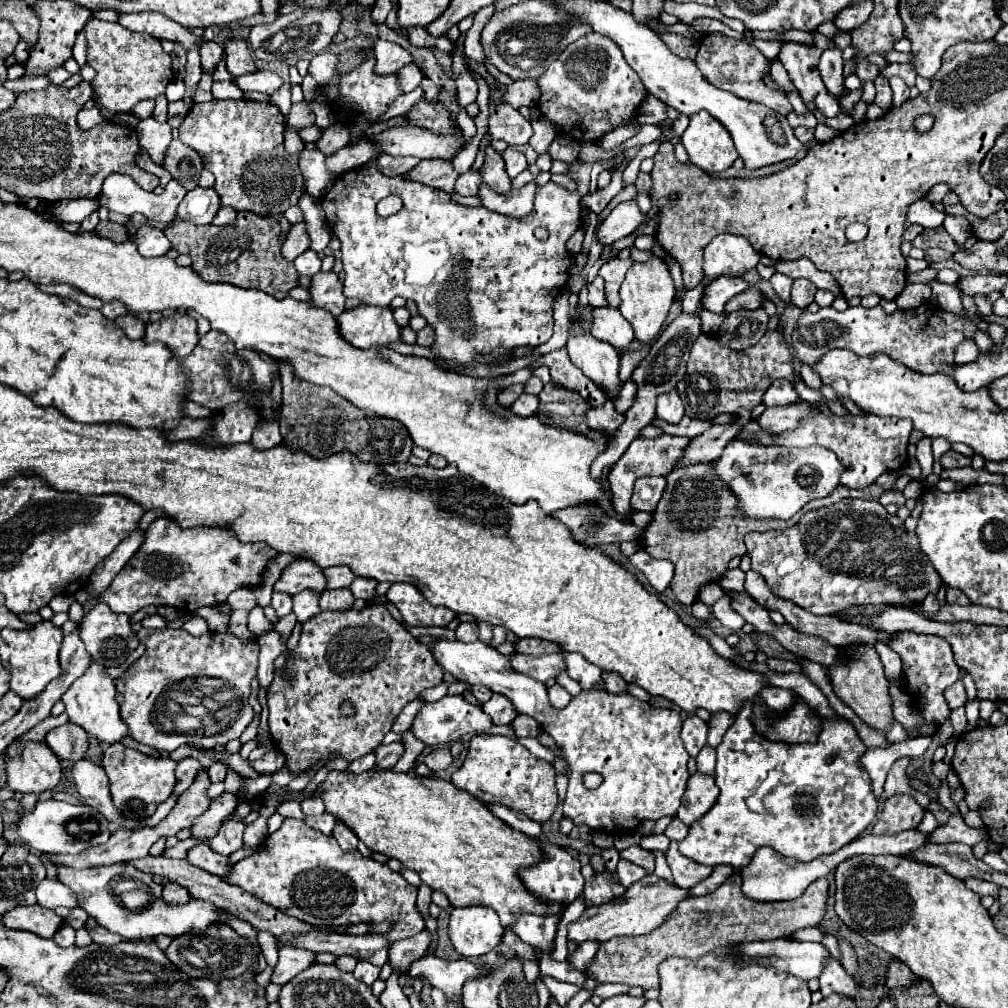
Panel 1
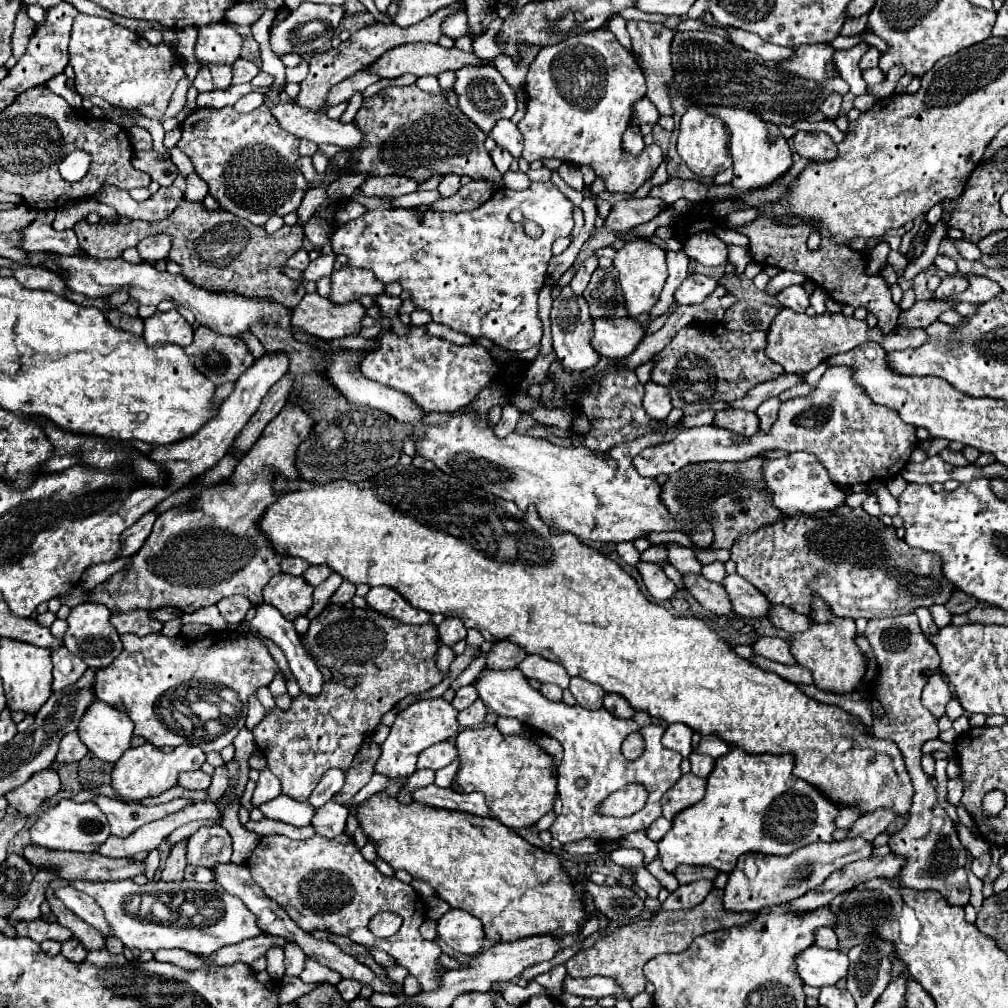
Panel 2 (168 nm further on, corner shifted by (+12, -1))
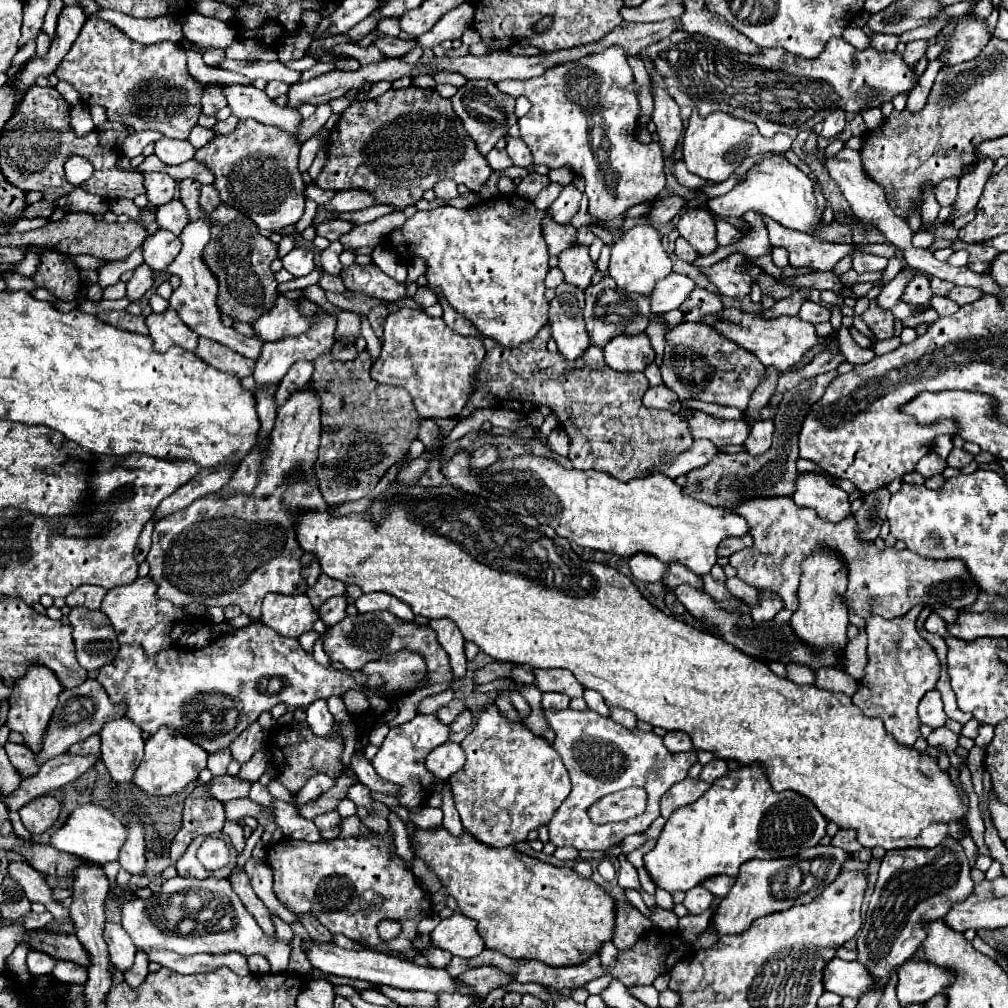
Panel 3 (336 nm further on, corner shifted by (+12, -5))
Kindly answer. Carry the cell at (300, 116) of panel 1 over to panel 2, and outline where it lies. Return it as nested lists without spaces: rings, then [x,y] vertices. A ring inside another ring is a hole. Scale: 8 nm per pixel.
[[[457,1],[449,7],[443,7],[441,11],[433,13],[429,19],[423,19],[421,23],[413,25],[413,27],[397,27],[395,23],[393,25],[383,25],[383,23],[373,23],[365,29],[359,29],[357,33],[351,35],[351,39],[339,43],[337,47],[331,47],[329,51],[325,53],[317,53],[313,55],[313,59],[309,61],[309,75],[307,79],[301,83],[301,91],[297,95],[297,105],[299,107],[305,107],[305,109],[311,109],[311,111],[321,111],[321,107],[325,107],[325,99],[331,91],[333,85],[337,85],[339,81],[347,79],[349,75],[369,67],[369,63],[375,63],[385,51],[397,47],[397,45],[403,45],[403,43],[417,43],[417,41],[423,41],[423,43],[437,43],[439,37],[443,35],[441,31],[441,23],[453,15],[453,13],[459,13],[465,9],[465,1]]]

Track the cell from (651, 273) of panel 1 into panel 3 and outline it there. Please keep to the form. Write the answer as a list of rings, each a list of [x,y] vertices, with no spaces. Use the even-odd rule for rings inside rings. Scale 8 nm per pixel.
[[[649,223],[631,227],[611,247],[609,275],[615,279],[617,287],[621,287],[623,291],[651,295],[655,283],[659,279],[665,279],[669,273],[671,273],[671,259],[669,259],[669,255],[665,253],[665,249],[661,245],[661,237],[659,237],[657,229]]]

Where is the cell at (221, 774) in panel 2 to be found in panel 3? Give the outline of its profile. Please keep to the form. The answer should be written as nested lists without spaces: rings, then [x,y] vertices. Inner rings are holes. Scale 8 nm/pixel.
[[[221,749],[221,751],[209,755],[207,767],[213,773],[213,777],[219,777],[219,775],[225,775],[229,761],[231,761],[231,751],[229,749]]]

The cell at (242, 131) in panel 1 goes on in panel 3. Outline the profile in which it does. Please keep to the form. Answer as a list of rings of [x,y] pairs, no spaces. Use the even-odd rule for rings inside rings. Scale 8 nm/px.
[[[245,119],[239,121],[231,135],[217,135],[203,149],[197,149],[195,159],[215,173],[213,185],[221,201],[249,215],[259,229],[277,231],[301,219],[305,211],[305,183],[297,169],[299,141],[295,135],[255,119]]]

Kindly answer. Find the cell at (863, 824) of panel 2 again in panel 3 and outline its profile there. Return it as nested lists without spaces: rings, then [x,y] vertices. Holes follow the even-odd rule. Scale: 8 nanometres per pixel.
[[[839,829],[839,833],[833,837],[831,841],[833,847],[839,847],[839,849],[845,849],[849,853],[855,853],[861,849],[861,843],[857,841],[857,835],[853,829]]]

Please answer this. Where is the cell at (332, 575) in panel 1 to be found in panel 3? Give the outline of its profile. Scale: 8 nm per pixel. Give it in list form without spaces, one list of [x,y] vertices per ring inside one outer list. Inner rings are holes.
[[[311,561],[307,567],[301,569],[301,575],[303,575],[303,579],[307,581],[307,585],[313,585],[313,583],[317,581],[317,577],[321,575],[321,567],[319,567],[319,563],[317,563],[317,561]]]

